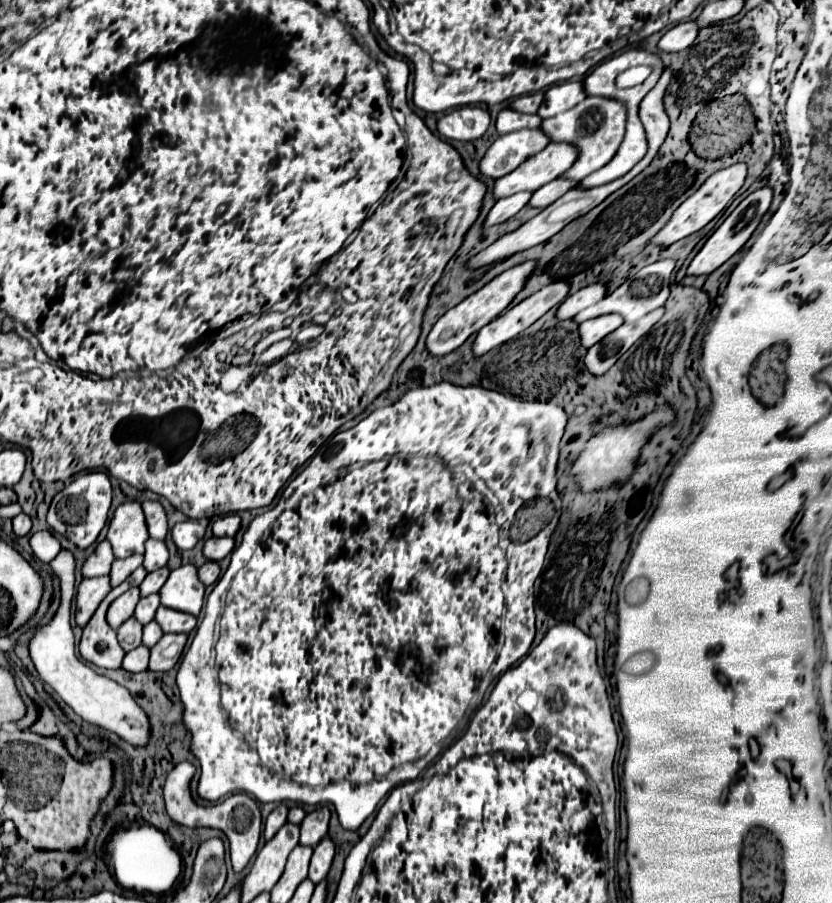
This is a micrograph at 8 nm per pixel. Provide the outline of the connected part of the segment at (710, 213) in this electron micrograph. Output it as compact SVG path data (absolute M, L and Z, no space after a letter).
M734 163L730 167L724 167L716 173L712 173L712 177L708 177L708 181L704 185L700 185L700 189L688 197L672 215L672 219L660 229L660 233L648 243L648 245L656 245L660 249L666 249L670 247L672 243L692 235L692 233L698 233L700 229L704 229L716 215L720 215L734 199L734 195L740 191L740 187L744 185L746 181L746 175L748 175L748 165L746 163Z

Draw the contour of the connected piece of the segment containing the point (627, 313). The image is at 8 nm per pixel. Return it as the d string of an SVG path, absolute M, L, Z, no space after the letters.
M664 259L664 261L656 261L652 265L646 265L644 269L640 269L632 279L628 279L626 283L622 283L614 293L606 295L602 301L598 301L596 305L580 311L574 321L580 325L586 319L594 319L600 315L610 315L610 313L618 313L624 317L624 321L638 321L640 317L644 317L646 313L650 313L652 309L658 309L666 303L668 293L670 293L670 281L672 281L672 273L674 273L676 261L672 259Z

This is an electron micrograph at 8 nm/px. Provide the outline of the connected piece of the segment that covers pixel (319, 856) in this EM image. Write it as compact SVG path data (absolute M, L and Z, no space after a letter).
M324 837L312 853L312 861L310 861L310 869L308 869L308 879L312 879L312 883L320 883L332 863L334 857L334 843L330 841L330 837Z

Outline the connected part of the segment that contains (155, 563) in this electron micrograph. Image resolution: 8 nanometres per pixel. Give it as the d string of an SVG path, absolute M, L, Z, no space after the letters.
M148 539L146 541L146 551L144 551L144 569L146 571L154 571L166 565L168 561L168 549L164 545L164 541L156 541L156 539Z

